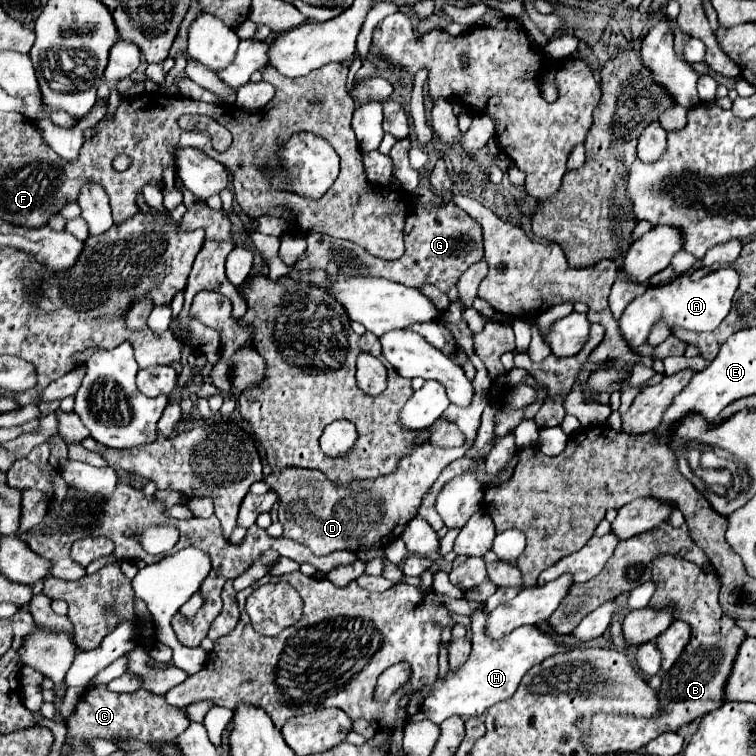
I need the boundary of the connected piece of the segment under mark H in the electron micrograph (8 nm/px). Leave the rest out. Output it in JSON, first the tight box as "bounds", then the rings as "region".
{"bounds":[408,609,568,725],"region":[[[476,609],[476,613],[471,616],[471,632],[472,653],[468,661],[460,671],[448,673],[446,681],[436,681],[432,687],[426,687],[412,697],[408,705],[410,723],[430,719],[440,725],[450,715],[460,715],[464,719],[478,717],[492,705],[512,697],[522,677],[534,665],[540,665],[546,657],[568,649],[554,639],[554,633],[542,631],[538,625],[524,625],[498,641],[490,641],[490,637],[486,637],[486,613],[482,609]]]}

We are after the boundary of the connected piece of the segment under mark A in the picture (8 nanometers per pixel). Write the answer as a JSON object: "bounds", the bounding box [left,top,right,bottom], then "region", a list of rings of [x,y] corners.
{"bounds":[620,265,739,349],"region":[[[729,265],[714,271],[712,275],[708,275],[702,281],[692,281],[688,275],[680,275],[668,285],[648,287],[646,293],[638,295],[624,309],[624,313],[620,317],[620,329],[624,333],[626,343],[632,349],[638,349],[640,345],[646,345],[652,327],[660,321],[664,321],[668,325],[668,329],[682,327],[682,329],[688,329],[688,331],[714,331],[724,321],[724,317],[728,315],[728,311],[732,307],[733,297],[737,290],[732,276],[739,275]]]}

